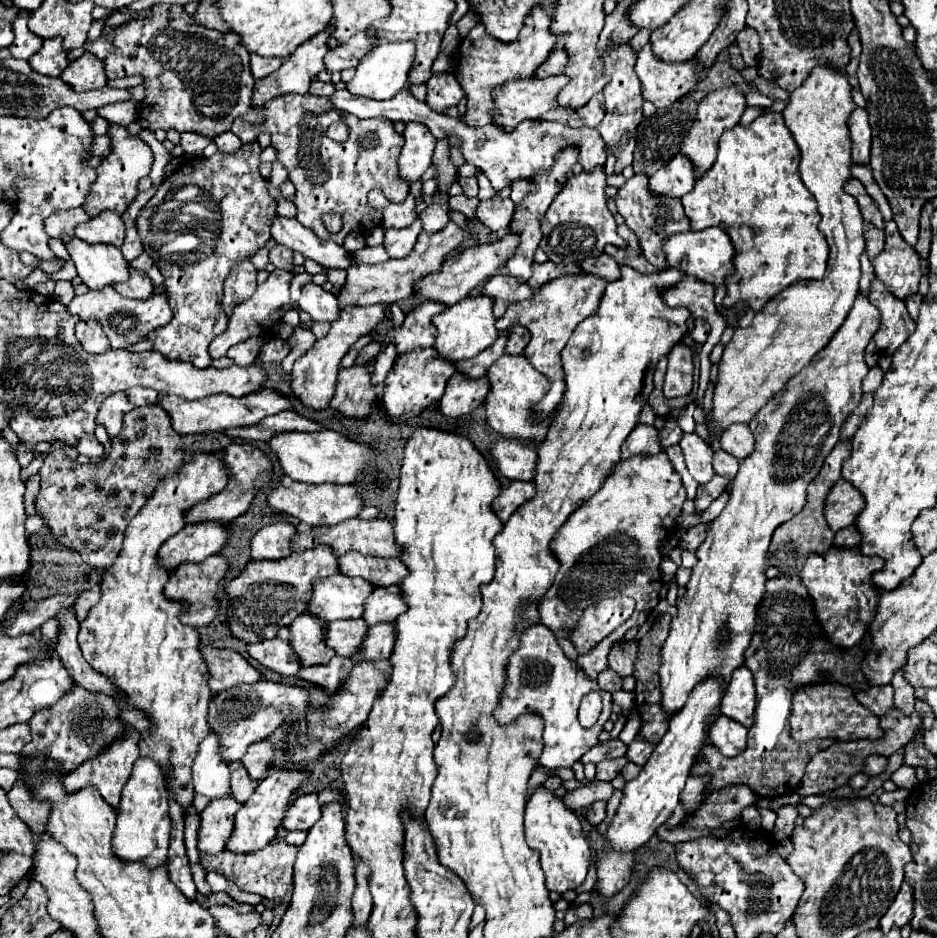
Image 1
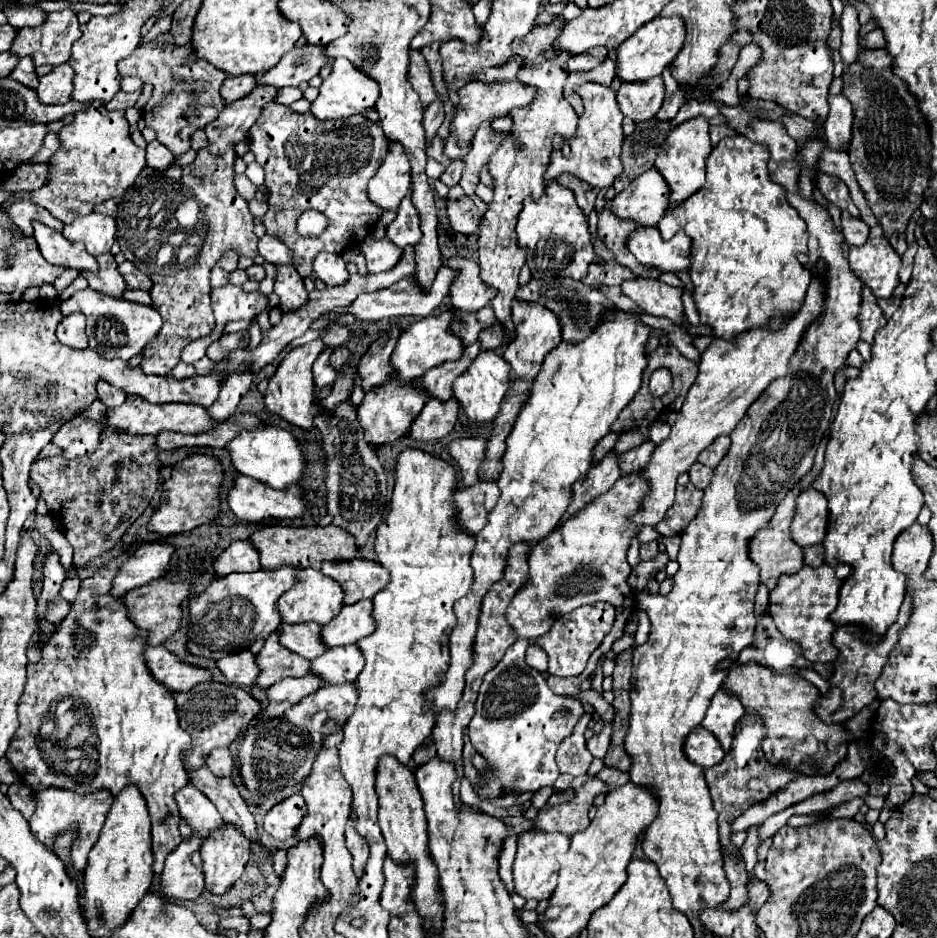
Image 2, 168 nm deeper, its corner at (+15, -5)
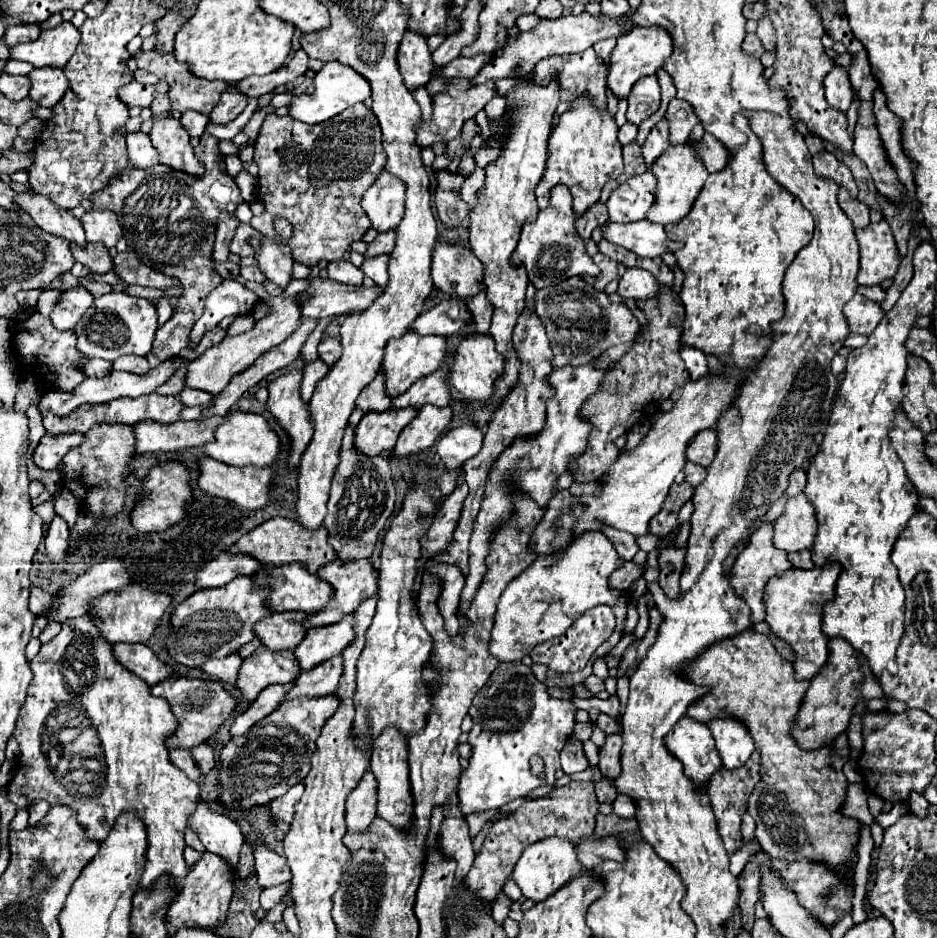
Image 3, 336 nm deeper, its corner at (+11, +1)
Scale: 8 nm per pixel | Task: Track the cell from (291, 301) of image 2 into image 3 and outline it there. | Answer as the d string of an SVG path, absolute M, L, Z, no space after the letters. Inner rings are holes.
M262 237L260 245L254 249L254 259L266 279L280 285L282 289L286 289L286 285L292 281L294 259L290 255L288 245L278 243L270 237Z

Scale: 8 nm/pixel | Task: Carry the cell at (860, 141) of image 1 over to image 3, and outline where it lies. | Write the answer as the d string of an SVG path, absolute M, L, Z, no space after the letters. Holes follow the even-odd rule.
M832 67L828 77L824 79L824 89L826 89L826 101L840 111L848 111L852 103L852 89L848 81L848 71L844 67Z

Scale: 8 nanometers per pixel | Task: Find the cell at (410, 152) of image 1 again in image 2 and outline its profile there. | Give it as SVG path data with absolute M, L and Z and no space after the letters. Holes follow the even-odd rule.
M390 144L384 163L368 183L368 197L386 209L398 209L411 187L410 163L402 145Z

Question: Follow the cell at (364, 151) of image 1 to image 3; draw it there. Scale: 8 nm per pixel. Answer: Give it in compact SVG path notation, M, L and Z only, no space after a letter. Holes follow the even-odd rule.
M356 103L344 113L332 117L332 121L324 121L320 125L308 125L302 121L294 121L284 115L278 117L268 113L260 127L256 145L254 145L254 161L260 167L258 173L258 191L256 199L264 205L264 217L270 219L252 219L250 225L266 237L272 237L280 243L286 243L292 249L292 257L298 263L314 267L320 259L338 261L344 257L348 245L352 241L362 239L362 235L370 229L370 221L360 205L362 193L376 181L376 177L384 169L384 149L382 149L382 133L374 113L364 105ZM274 217L284 217L290 221L294 233L290 239L282 239L274 229Z

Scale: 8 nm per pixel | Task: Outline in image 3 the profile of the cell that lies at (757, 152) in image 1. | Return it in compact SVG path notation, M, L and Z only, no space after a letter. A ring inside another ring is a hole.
M750 133L748 143L736 149L728 165L720 173L712 173L704 183L690 213L678 223L668 225L666 235L672 241L682 241L684 247L674 251L674 257L684 271L684 283L680 299L686 307L682 323L680 345L700 349L704 355L716 355L722 363L734 367L752 367L772 343L770 323L784 317L782 279L796 253L812 239L814 221L810 211L788 193L778 181L774 181L762 161L762 147L756 135ZM762 329L762 335L756 331Z

